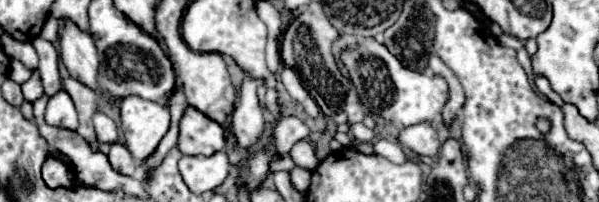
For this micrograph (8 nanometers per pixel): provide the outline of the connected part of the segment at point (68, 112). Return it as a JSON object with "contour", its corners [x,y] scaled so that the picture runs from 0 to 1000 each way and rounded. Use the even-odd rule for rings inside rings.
{"contour":[[[102,441],[88,480],[82,480],[75,599],[82,619],[98,619],[98,629],[122,639],[122,649],[129,639],[129,550],[125,550],[122,490],[115,480],[115,460],[109,441]]]}

